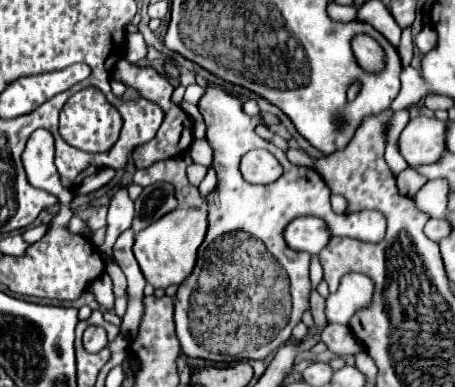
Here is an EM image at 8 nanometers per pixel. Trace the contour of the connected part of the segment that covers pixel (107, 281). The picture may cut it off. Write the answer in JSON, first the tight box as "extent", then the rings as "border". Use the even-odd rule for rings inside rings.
{"extent":[91,273,115,309],"border":[[[103,273],[99,279],[93,281],[91,291],[95,293],[95,297],[97,297],[97,301],[101,303],[101,307],[113,309],[115,297],[113,297],[113,291],[111,291],[111,289],[113,289],[113,285],[111,285],[111,277],[109,277],[107,273]]]}

